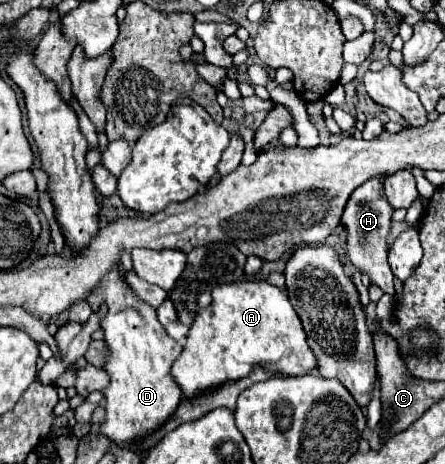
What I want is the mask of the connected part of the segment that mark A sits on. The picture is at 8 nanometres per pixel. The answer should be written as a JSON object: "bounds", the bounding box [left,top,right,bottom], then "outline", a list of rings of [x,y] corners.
{"bounds":[171,280,317,400],"outline":[[[247,280],[221,284],[213,288],[211,306],[197,312],[171,376],[183,396],[191,400],[225,382],[249,376],[257,366],[283,376],[301,376],[317,370],[317,358],[307,344],[297,312],[277,286]]]}

